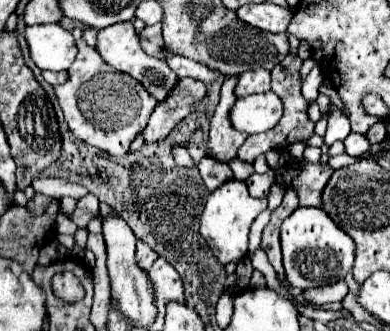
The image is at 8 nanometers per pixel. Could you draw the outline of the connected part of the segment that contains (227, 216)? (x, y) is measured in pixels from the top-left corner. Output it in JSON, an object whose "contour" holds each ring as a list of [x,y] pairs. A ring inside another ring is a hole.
{"contour":[[[232,179],[210,193],[202,217],[200,217],[200,235],[208,243],[210,251],[218,259],[218,263],[226,265],[230,261],[242,261],[248,255],[248,231],[252,221],[260,211],[266,209],[266,199],[254,199],[248,193],[244,181]]]}

